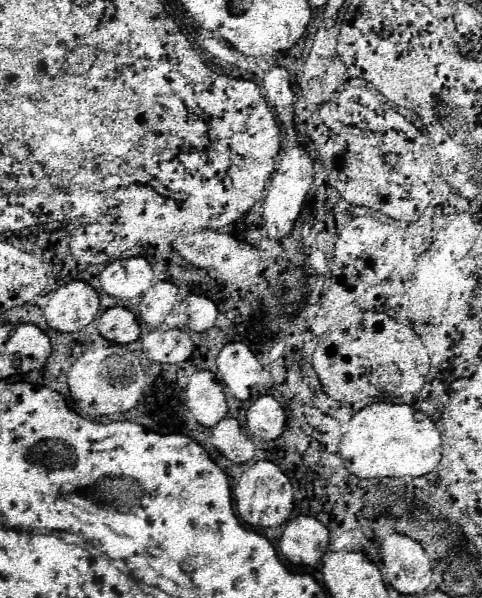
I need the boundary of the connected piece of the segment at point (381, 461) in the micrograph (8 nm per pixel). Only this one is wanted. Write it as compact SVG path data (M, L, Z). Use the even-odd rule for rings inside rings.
M372 402L360 412L352 416L348 422L348 430L342 436L340 442L340 456L346 464L346 470L358 478L402 478L402 476L424 476L432 472L442 456L442 446L440 446L440 430L438 426L426 418L426 422L416 418L416 410L408 404L390 404L390 402Z

